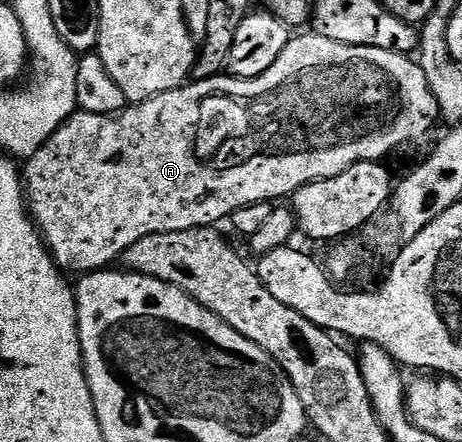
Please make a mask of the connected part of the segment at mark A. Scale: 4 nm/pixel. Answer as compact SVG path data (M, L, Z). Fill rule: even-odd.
M298 33L290 38L288 45L284 45L284 53L280 53L280 57L276 57L275 63L264 69L260 77L236 79L229 73L223 73L214 75L211 79L194 79L168 93L160 93L143 103L127 106L125 111L120 111L117 115L78 111L31 159L25 160L24 190L30 218L34 220L42 242L49 247L50 255L59 268L66 273L89 273L109 268L113 259L115 262L129 247L136 245L136 241L144 237L167 235L197 227L214 227L221 219L222 222L229 220L236 209L253 203L285 200L282 199L285 195L286 198L293 196L295 191L312 181L336 177L336 173L344 173L344 169L357 163L385 160L385 155L392 154L397 147L406 147L409 143L418 143L429 137L434 122L438 123L440 119L438 105L428 87L428 81L425 80L425 73L410 55L375 47L340 45L340 41L328 41L328 37L313 33L302 34L306 33Z

